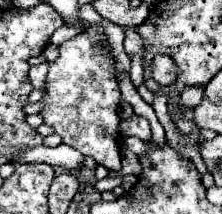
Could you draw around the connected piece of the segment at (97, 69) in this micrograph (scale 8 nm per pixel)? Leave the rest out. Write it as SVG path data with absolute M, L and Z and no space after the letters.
M81 32L73 36L71 40L63 42L59 46L59 58L55 62L49 62L49 74L45 84L43 102L45 108L41 116L45 118L45 124L49 124L61 138L63 144L69 144L71 148L79 150L83 156L93 158L97 164L105 166L107 170L121 170L121 148L119 148L119 114L117 114L117 100L121 98L119 84L115 76L111 76L111 60L103 56L103 48L99 48L99 40L91 36L91 32Z

